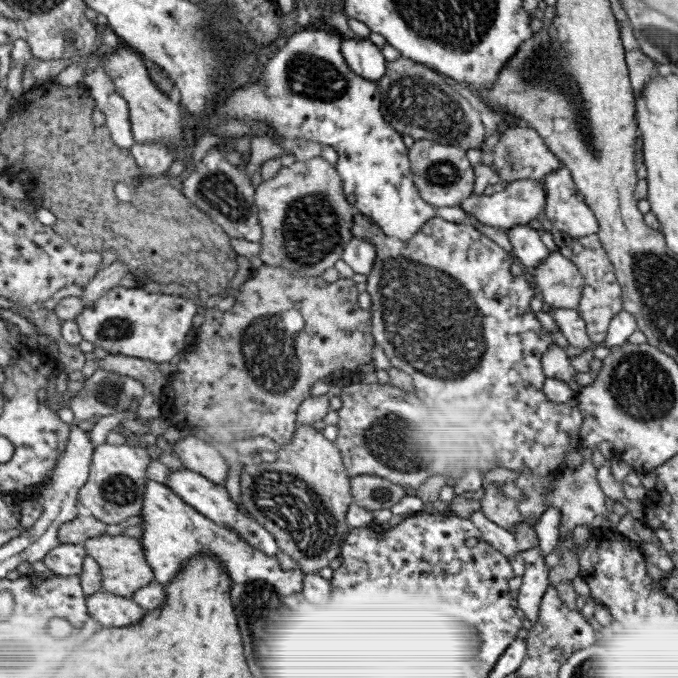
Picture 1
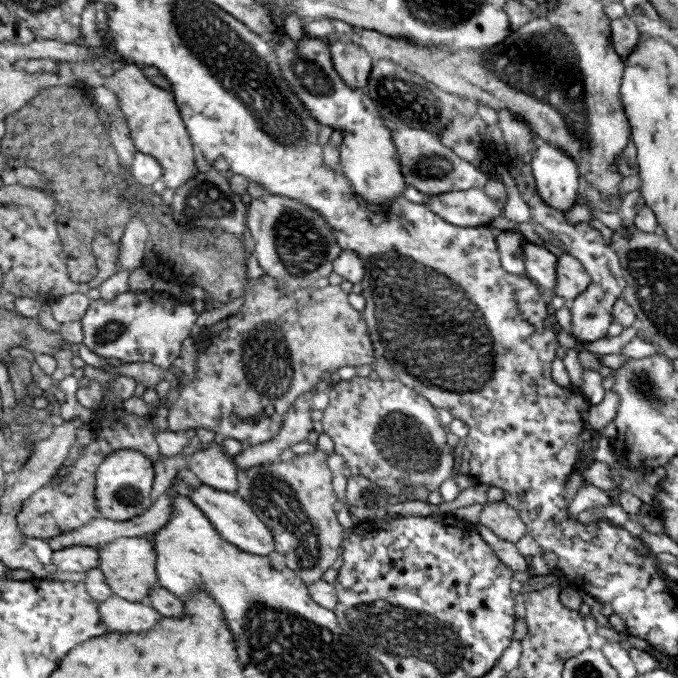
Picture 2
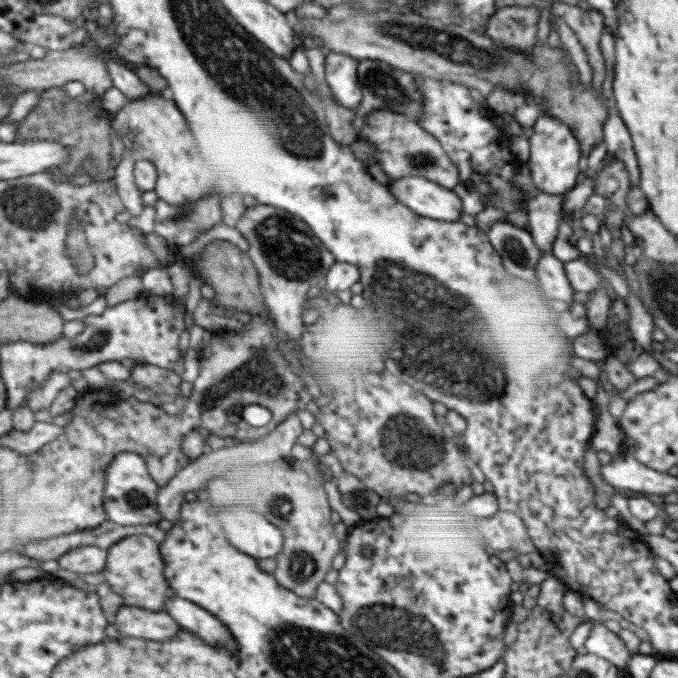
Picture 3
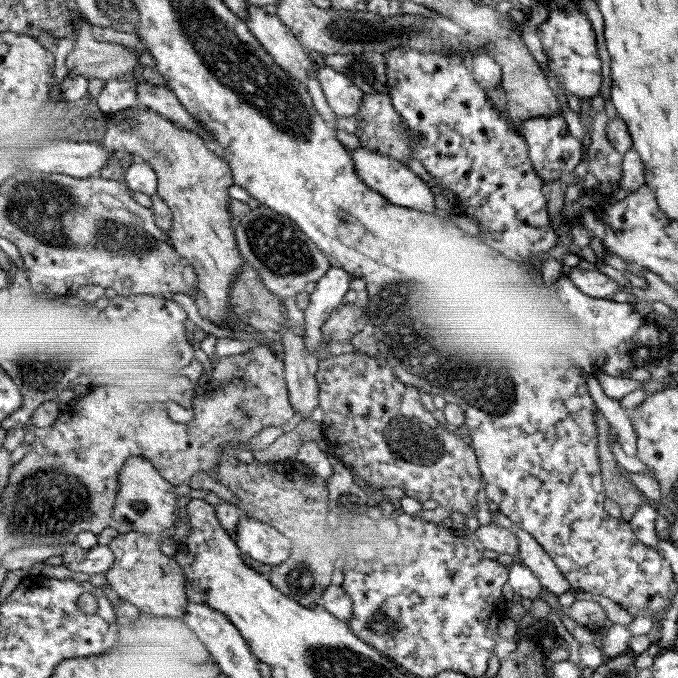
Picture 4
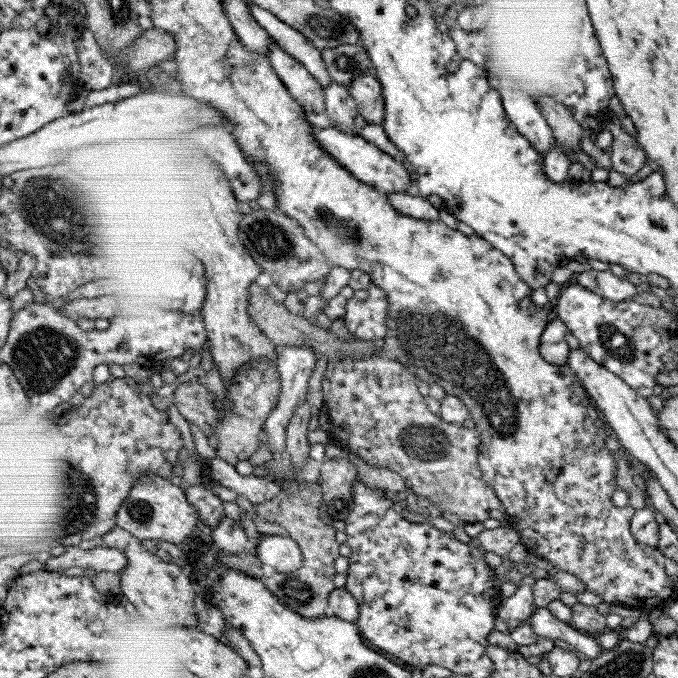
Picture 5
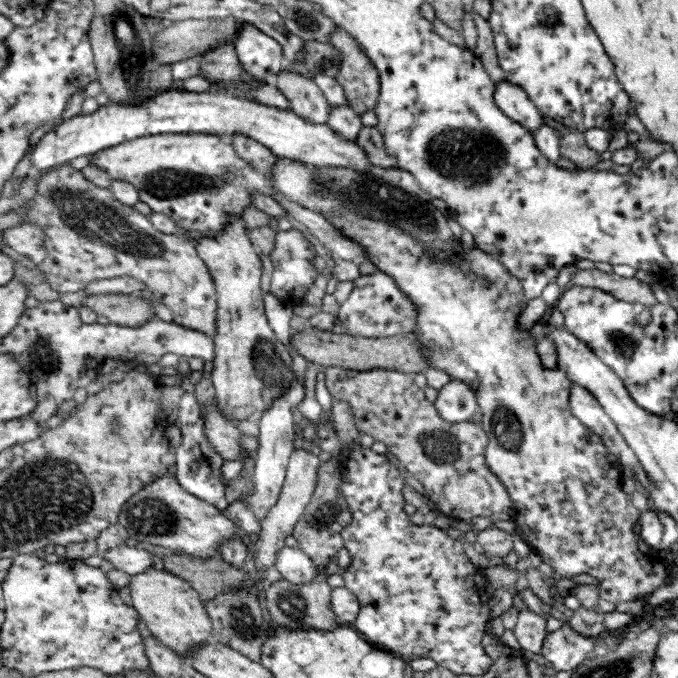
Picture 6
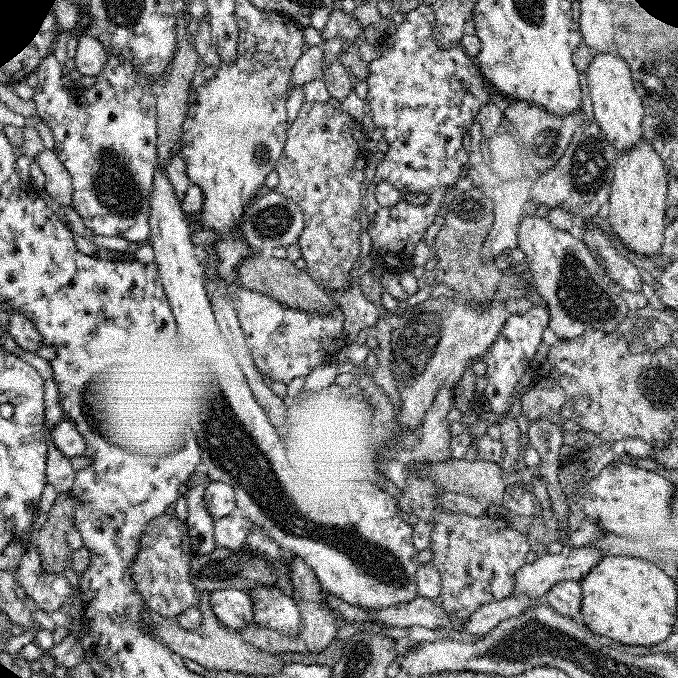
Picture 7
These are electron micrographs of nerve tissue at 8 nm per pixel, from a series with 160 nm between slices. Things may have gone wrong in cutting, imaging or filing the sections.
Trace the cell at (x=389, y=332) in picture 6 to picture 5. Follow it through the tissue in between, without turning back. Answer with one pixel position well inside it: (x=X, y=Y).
(x=367, y=315)

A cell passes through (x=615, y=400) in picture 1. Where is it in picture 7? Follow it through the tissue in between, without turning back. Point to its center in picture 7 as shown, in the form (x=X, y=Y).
(x=91, y=57)

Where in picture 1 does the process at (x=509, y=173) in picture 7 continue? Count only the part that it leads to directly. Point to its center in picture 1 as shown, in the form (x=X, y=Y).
(x=212, y=500)

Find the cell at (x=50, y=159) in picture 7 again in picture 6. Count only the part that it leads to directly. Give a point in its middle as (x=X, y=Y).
(x=632, y=290)

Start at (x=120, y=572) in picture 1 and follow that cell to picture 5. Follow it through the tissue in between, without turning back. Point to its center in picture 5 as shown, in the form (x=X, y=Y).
(x=163, y=593)

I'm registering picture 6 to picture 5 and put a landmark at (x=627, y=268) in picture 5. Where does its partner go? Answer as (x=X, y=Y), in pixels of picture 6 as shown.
(x=627, y=268)

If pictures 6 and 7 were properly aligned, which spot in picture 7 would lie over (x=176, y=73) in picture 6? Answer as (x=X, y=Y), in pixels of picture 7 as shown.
(x=312, y=650)

